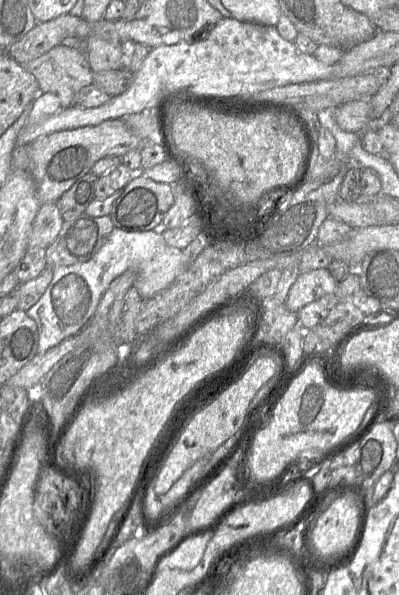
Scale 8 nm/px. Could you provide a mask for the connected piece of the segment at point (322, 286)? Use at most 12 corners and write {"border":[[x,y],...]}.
{"border":[[327,268],[300,273],[290,287],[286,307],[298,312],[338,282]]}

